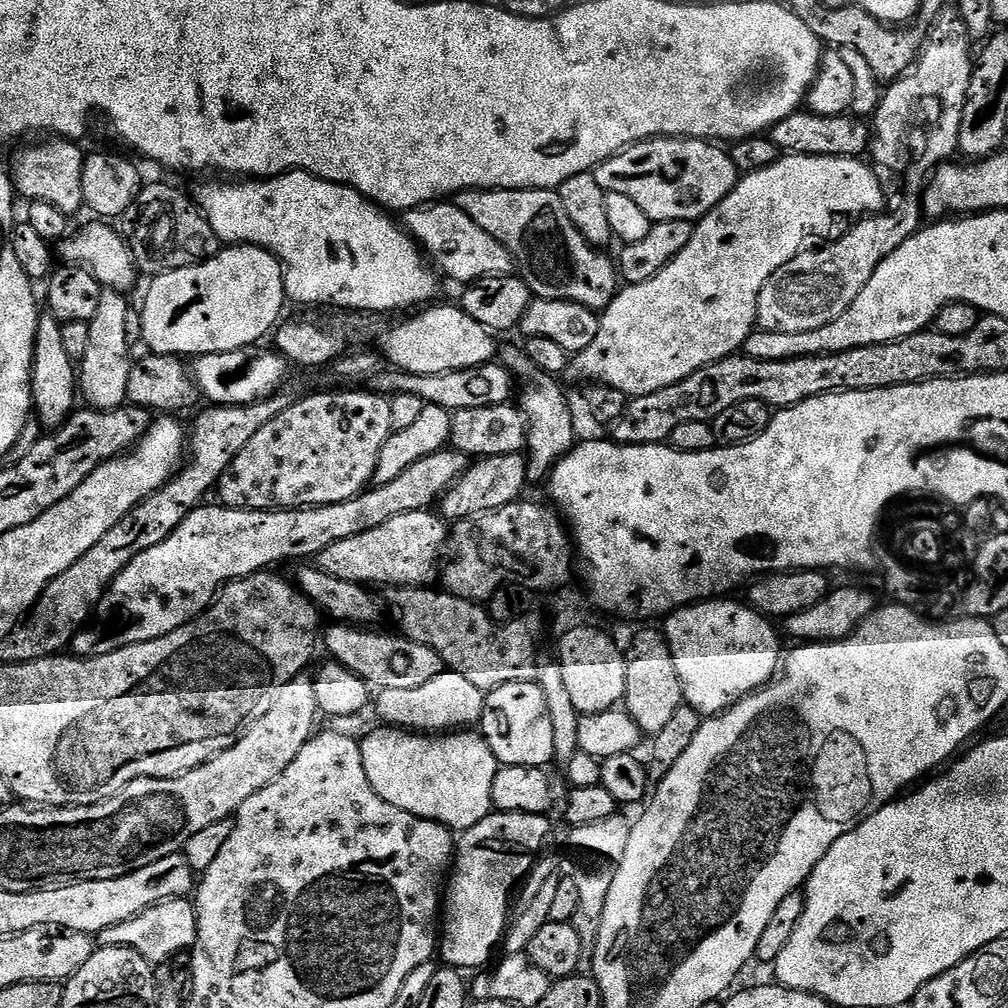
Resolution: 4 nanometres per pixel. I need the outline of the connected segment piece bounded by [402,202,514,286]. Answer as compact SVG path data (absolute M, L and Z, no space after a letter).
M433 202L427 206L413 208L405 216L408 217L402 220L402 224L406 229L407 235L411 236L420 245L425 257L443 275L445 272L450 279L461 280L461 285L467 286L473 280L481 280L487 276L506 276L513 271L514 261L511 254L498 241L490 238L490 234L486 234L486 230L482 230L482 226L478 226L474 222L474 218L470 218L467 214L462 214L462 210L458 210L456 203Z

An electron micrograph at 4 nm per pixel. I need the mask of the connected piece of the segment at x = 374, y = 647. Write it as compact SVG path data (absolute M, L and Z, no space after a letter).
M332 626L323 633L322 644L328 647L328 652L335 663L346 666L358 678L362 678L368 684L369 689L379 690L410 690L417 686L423 686L430 682L430 678L438 677L438 674L445 672L444 660L429 644L420 644L403 634L396 636L379 636L376 630L365 630L360 626Z

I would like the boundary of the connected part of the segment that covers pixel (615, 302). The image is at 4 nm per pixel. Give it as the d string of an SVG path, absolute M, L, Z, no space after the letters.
M784 154L768 168L757 168L755 172L741 175L736 181L735 190L722 202L718 202L718 206L714 206L714 210L710 210L693 227L690 242L678 254L678 258L674 258L657 276L650 278L650 282L629 284L617 291L600 316L598 338L594 338L594 342L590 342L590 346L586 346L586 350L575 353L571 357L571 371L573 373L576 371L584 379L584 382L614 386L618 390L627 392L629 397L635 398L650 394L654 390L662 390L674 382L682 382L682 378L694 374L694 370L698 370L710 362L718 362L722 358L739 353L743 349L744 343L747 342L748 335L757 327L756 302L758 294L764 283L770 278L770 274L774 274L779 268L791 262L795 256L799 256L802 249L807 245L804 243L811 236L829 236L829 241L835 242L844 236L844 233L852 227L855 221L867 217L869 214L879 213L885 207L886 192L884 194L883 190L880 189L879 178L863 164L864 162L863 159L851 156L794 156Z

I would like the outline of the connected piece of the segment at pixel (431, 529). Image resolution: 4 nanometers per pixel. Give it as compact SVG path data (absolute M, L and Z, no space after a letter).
M435 511L398 514L398 518L390 518L390 522L382 522L382 526L374 530L366 530L366 534L354 534L354 538L342 538L342 542L326 546L326 550L320 552L318 564L330 574L353 580L355 584L424 586L441 563L449 531L449 525Z

